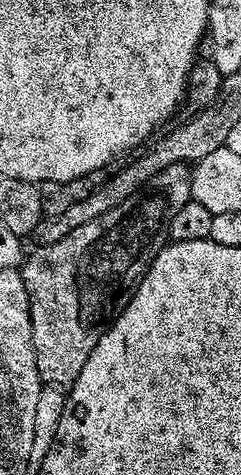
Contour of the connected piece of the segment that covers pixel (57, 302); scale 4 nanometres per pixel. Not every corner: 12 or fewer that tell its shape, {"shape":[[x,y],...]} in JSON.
{"shape":[[184,163],[20,270],[43,384],[76,381],[191,200]]}

